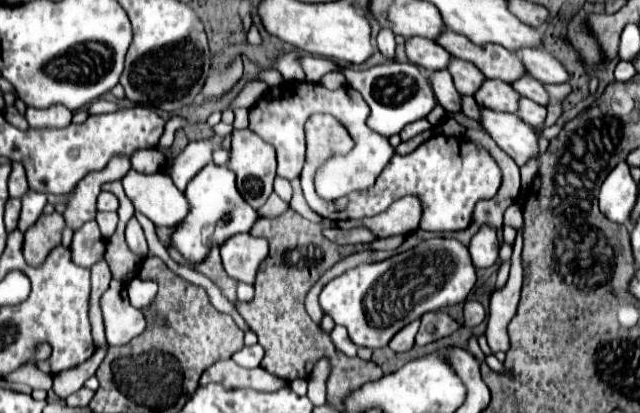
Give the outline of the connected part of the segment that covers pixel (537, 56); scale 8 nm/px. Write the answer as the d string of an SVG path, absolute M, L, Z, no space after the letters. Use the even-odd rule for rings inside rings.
M522 49L522 51L518 51L518 55L522 55L522 63L524 63L528 75L532 75L534 79L538 79L544 85L560 85L570 79L564 65L556 57L552 57L548 51Z

